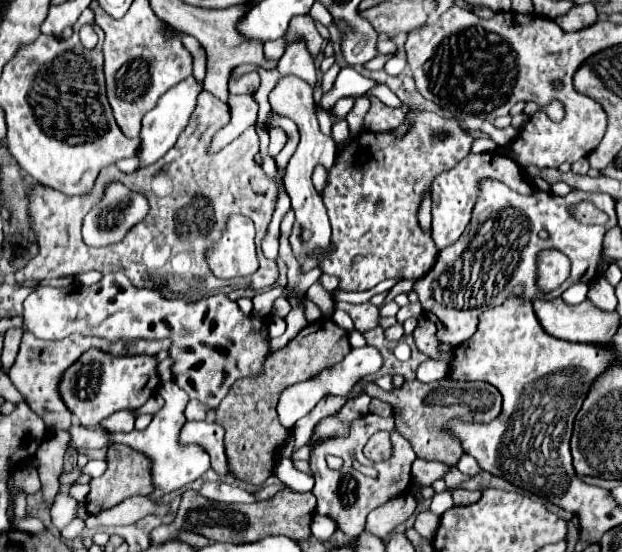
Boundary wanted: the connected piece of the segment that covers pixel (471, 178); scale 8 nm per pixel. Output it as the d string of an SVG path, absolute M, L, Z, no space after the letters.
M481 153L481 155L469 155L461 159L453 169L439 173L433 179L433 187L431 187L431 201L433 201L433 235L431 237L439 251L449 247L453 241L457 241L465 231L471 219L473 205L477 201L477 193L479 193L477 185L483 177L497 177L501 183L505 183L517 193L525 193L525 195L533 193L533 187L525 179L521 167L511 157L505 157L499 153Z

